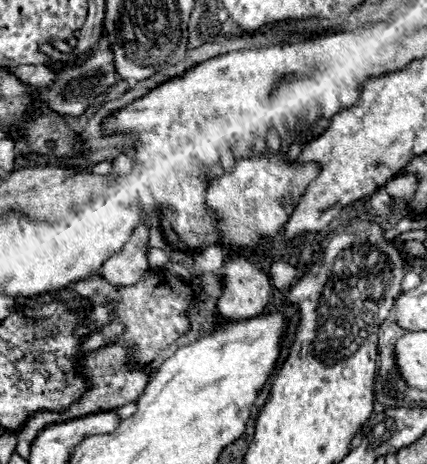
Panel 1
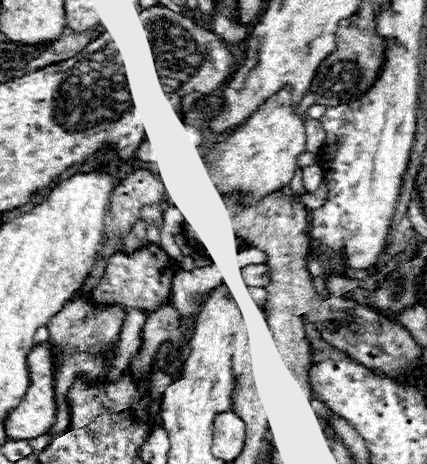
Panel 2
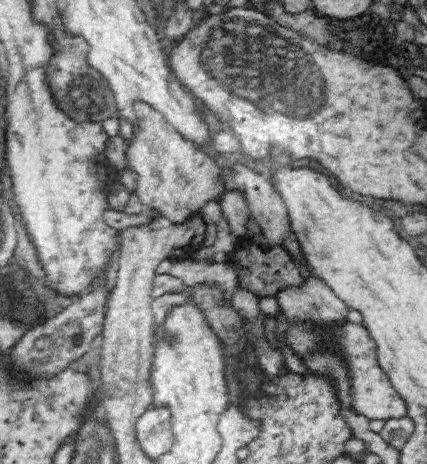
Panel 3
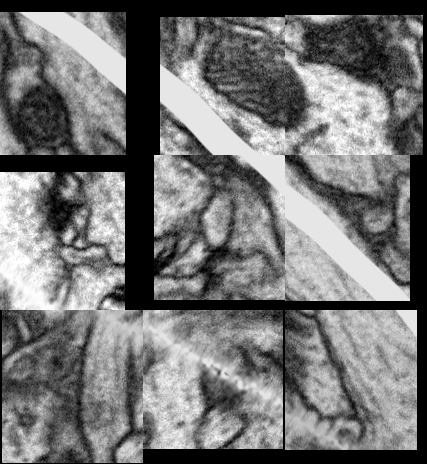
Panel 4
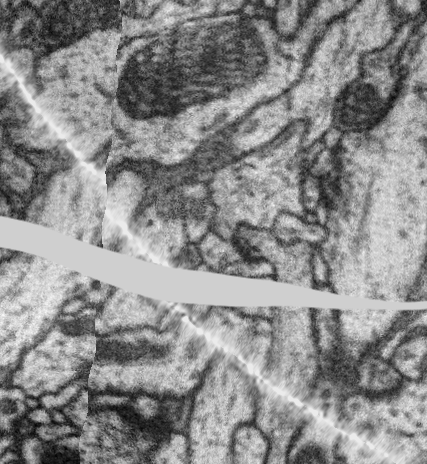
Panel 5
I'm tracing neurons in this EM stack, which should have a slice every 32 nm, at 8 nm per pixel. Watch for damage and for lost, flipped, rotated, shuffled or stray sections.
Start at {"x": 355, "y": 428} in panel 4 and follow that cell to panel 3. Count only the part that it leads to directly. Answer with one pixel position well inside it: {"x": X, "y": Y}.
{"x": 398, "y": 431}

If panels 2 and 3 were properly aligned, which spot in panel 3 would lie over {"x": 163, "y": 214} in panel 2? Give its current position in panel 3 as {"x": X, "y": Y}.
{"x": 221, "y": 206}

